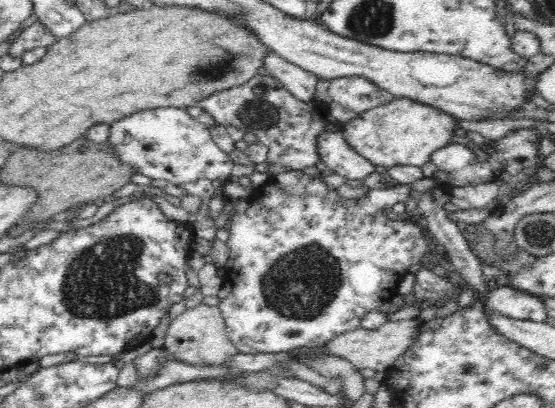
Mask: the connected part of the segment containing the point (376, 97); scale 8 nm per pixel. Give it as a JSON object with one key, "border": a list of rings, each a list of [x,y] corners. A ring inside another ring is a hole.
{"border":[[[346,76],[331,79],[327,92],[334,102],[357,113],[388,104],[395,99],[387,90],[364,77]]]}

